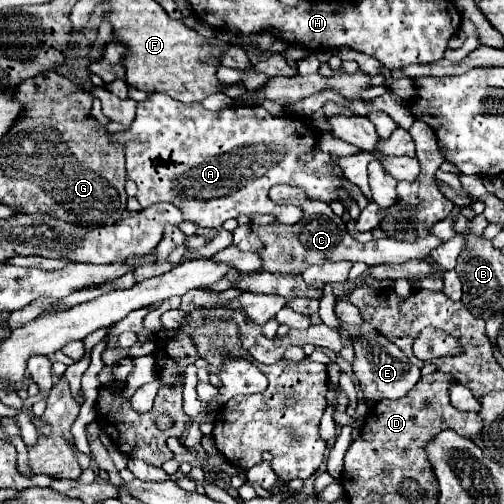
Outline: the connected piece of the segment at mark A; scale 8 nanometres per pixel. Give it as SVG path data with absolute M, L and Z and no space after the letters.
M164 93L150 95L144 103L138 103L136 119L126 131L112 133L110 139L124 147L128 177L138 185L136 199L142 209L156 203L176 205L186 221L198 227L222 227L228 219L238 219L240 215L254 217L258 213L270 213L280 223L296 223L302 213L294 205L276 205L270 201L268 191L276 183L286 183L300 187L310 199L332 201L338 199L336 189L342 187L338 181L332 157L320 153L316 143L316 131L308 135L306 123L292 111L282 111L278 117L270 115L258 105L232 105L220 111L208 111L202 103L182 103Z

